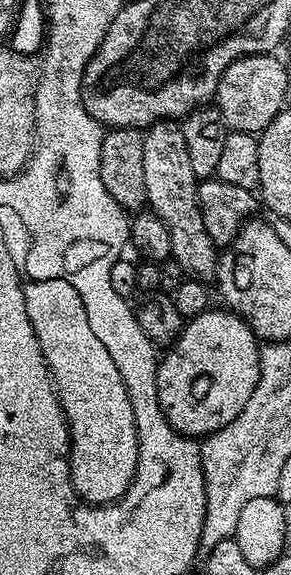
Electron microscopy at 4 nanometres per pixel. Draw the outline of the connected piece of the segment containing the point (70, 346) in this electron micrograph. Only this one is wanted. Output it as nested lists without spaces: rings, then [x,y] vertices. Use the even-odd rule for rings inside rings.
[[[69,280],[33,281],[24,287],[23,293],[29,322],[37,334],[43,360],[47,363],[48,373],[54,380],[55,391],[58,392],[60,406],[67,420],[70,432],[71,484],[85,504],[114,504],[129,490],[139,457],[139,435],[133,414],[133,402],[125,390],[125,382],[117,370],[117,362],[109,358],[109,350],[105,350],[104,343],[90,329],[85,306],[82,305],[81,297],[73,292]]]

